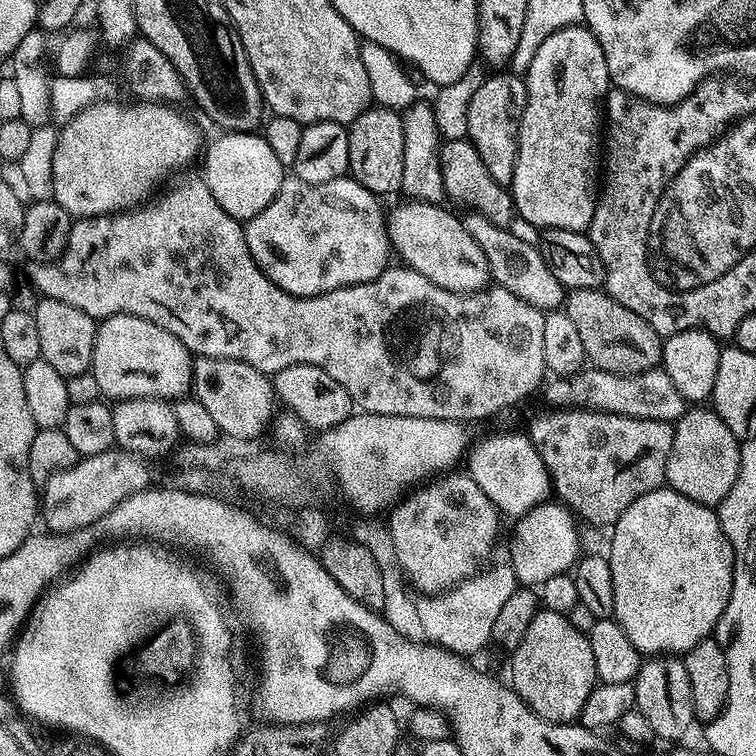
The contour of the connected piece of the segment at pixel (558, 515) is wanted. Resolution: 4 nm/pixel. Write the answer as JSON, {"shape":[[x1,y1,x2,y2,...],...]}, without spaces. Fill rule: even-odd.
{"shape":[[547,500,532,507,515,521,508,563,515,572,517,583,523,587,539,587,556,574,571,571,579,561,582,549,575,515,563,503,553,502]]}

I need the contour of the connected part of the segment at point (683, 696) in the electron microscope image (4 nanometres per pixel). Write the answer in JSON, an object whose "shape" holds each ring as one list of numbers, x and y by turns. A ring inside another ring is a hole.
{"shape":[[656,654,651,658,645,659,641,663,638,674,634,681,636,686,636,707,635,711,642,713,646,722,650,722,653,737,660,736,664,742,680,742,684,735,691,730,692,724,696,720,694,710,694,694,690,692,690,677,686,674,686,666,683,659,677,658,672,654]]}

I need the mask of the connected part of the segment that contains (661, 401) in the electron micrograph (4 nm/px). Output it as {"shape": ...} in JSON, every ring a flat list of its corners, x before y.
{"shape":[[657,366,640,374,610,374,600,368,585,367,575,376,556,378,545,383,542,393,551,407,564,410,569,406,587,408,596,412,610,412,619,416,642,418,643,420,666,420,675,422,684,415,686,401,684,395,670,382,670,374]]}

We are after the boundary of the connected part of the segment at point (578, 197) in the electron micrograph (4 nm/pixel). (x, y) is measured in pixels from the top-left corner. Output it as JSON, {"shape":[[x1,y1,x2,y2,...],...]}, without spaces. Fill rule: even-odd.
{"shape":[[572,24,569,28,558,30,538,46,538,54,534,54,534,62,530,62,526,73,528,86,528,105,524,108,522,122,520,123,520,145,518,146,518,158,514,166,514,178,510,185,512,200,516,204,517,217,528,224,533,224,537,230,557,228,558,230,574,230,584,232,590,226,594,218,594,210,598,199,598,164,596,168,596,155,602,152,602,105,610,91,610,81,606,70,606,54,602,54,602,46,598,38,594,36,591,28]]}

